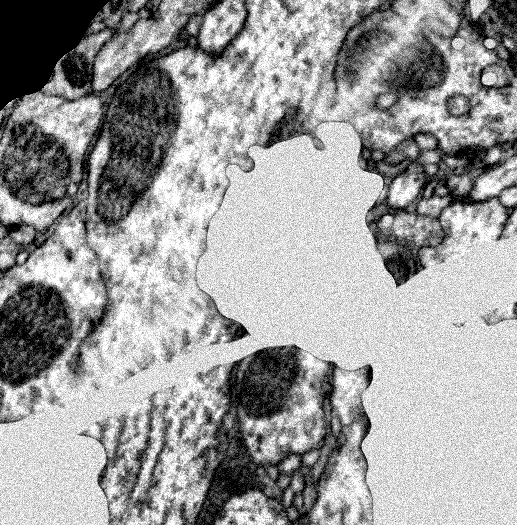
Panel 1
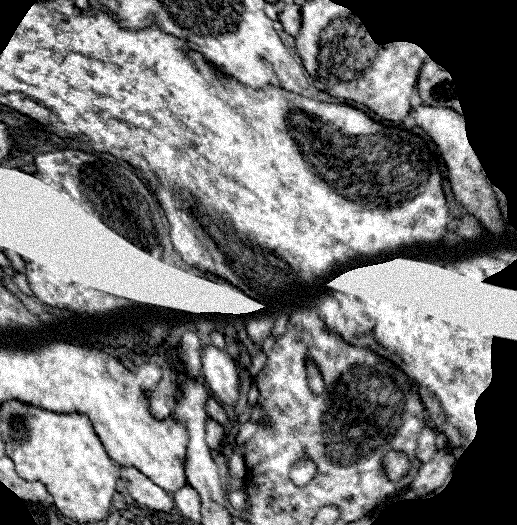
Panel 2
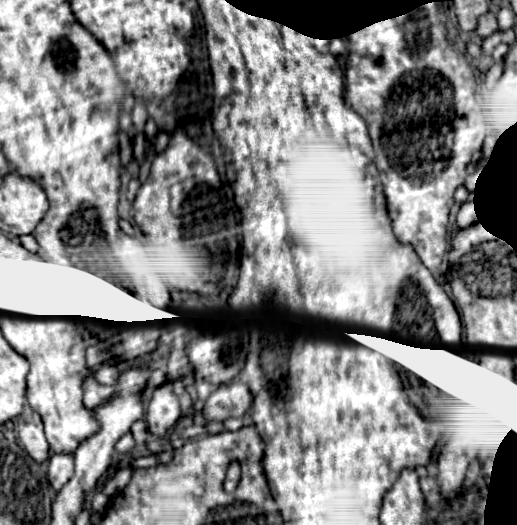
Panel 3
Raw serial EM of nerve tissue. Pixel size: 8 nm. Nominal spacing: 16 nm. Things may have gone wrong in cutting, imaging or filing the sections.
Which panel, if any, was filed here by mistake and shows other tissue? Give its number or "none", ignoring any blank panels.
none

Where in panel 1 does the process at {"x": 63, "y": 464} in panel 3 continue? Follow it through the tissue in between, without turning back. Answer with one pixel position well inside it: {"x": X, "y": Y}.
{"x": 511, "y": 196}

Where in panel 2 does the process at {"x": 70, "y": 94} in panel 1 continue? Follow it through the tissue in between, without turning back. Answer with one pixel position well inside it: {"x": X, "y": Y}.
{"x": 439, "y": 88}

